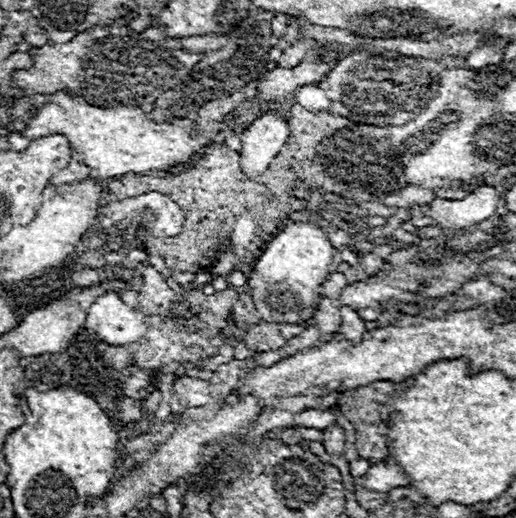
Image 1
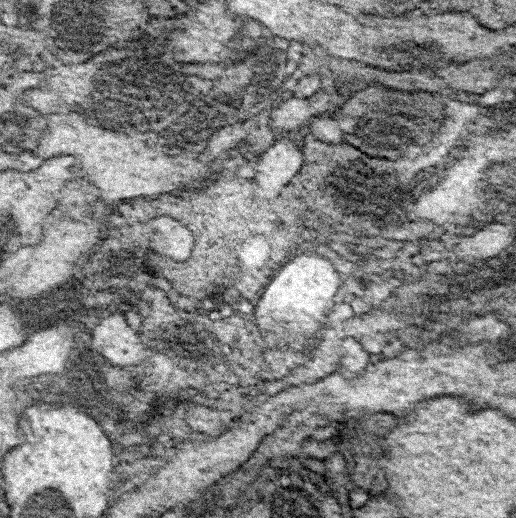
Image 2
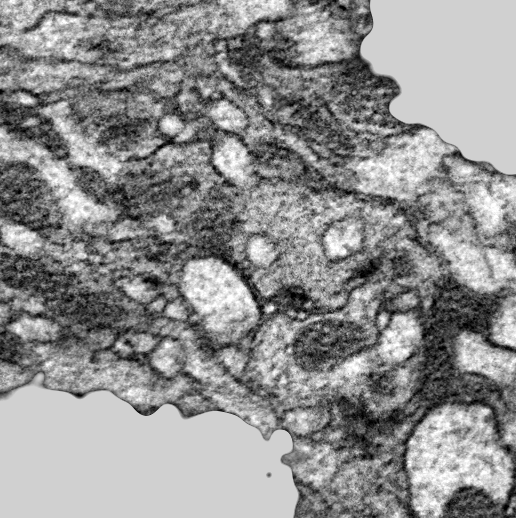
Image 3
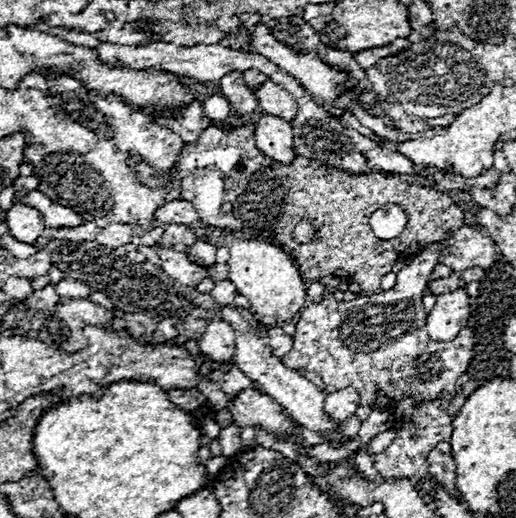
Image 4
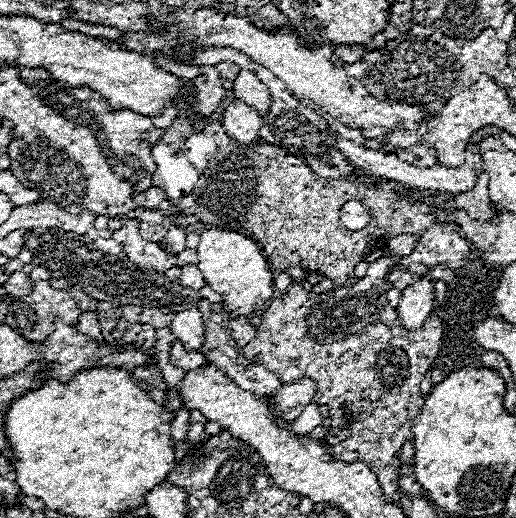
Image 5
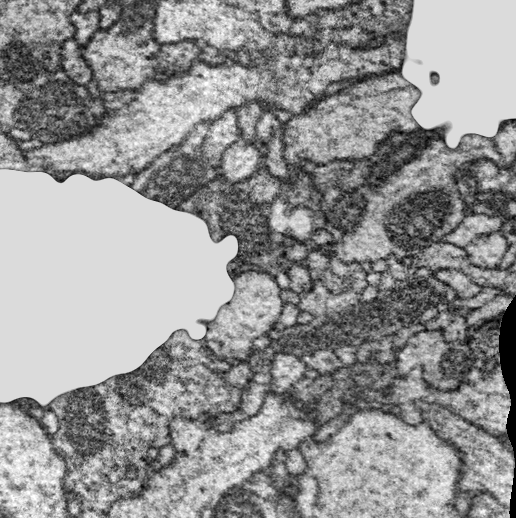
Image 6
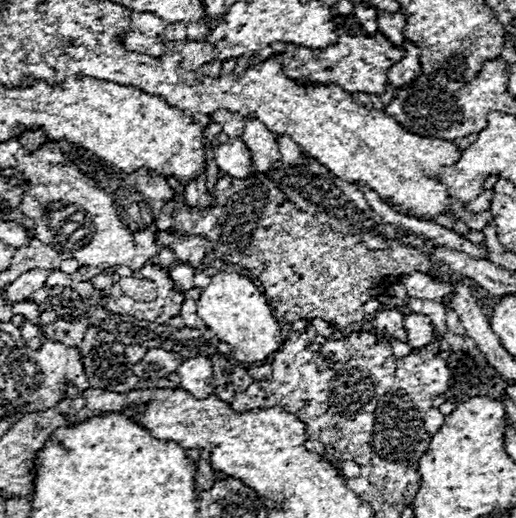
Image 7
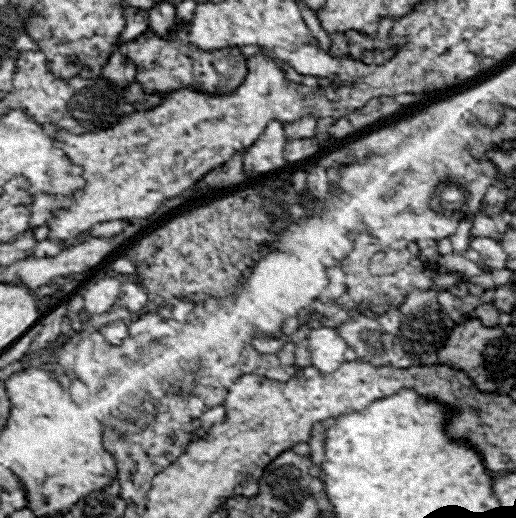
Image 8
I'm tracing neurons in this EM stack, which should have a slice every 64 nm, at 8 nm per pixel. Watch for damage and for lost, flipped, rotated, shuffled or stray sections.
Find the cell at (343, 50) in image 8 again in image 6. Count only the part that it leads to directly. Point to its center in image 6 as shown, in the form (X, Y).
(265, 1)

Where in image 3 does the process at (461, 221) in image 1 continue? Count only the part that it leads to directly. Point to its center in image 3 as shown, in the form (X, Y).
(15, 236)

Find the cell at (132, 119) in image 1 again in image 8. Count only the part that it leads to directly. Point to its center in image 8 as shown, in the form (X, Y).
(18, 147)

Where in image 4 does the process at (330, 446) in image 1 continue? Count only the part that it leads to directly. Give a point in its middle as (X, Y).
(228, 439)

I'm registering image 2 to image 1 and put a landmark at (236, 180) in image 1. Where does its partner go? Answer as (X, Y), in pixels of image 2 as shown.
(246, 208)

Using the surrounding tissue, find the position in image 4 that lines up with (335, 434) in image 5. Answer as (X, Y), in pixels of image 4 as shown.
(373, 442)

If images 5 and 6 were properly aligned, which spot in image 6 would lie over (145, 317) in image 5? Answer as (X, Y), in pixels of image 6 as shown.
(334, 360)

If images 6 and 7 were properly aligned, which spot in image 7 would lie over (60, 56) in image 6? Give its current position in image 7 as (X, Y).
(415, 56)

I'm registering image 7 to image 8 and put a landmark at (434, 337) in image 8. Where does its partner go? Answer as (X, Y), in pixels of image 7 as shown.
(93, 362)

